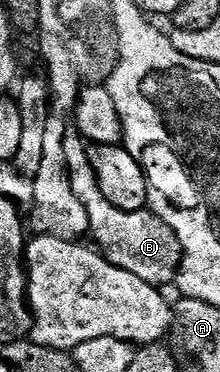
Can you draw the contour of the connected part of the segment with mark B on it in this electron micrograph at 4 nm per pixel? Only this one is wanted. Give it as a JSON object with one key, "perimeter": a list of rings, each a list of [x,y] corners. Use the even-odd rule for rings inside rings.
{"perimeter":[[[70,129],[64,138],[66,145],[66,165],[70,169],[70,185],[74,185],[74,195],[82,205],[86,205],[86,213],[90,213],[88,230],[91,238],[96,238],[95,246],[104,258],[109,259],[118,269],[126,269],[126,273],[134,273],[134,277],[142,277],[151,287],[167,288],[175,284],[180,273],[180,260],[184,258],[184,250],[180,248],[178,237],[162,217],[158,217],[151,209],[143,211],[123,211],[118,205],[110,205],[106,197],[102,197],[102,189],[98,189],[98,181],[94,169],[90,165],[89,144],[80,132]]]}

